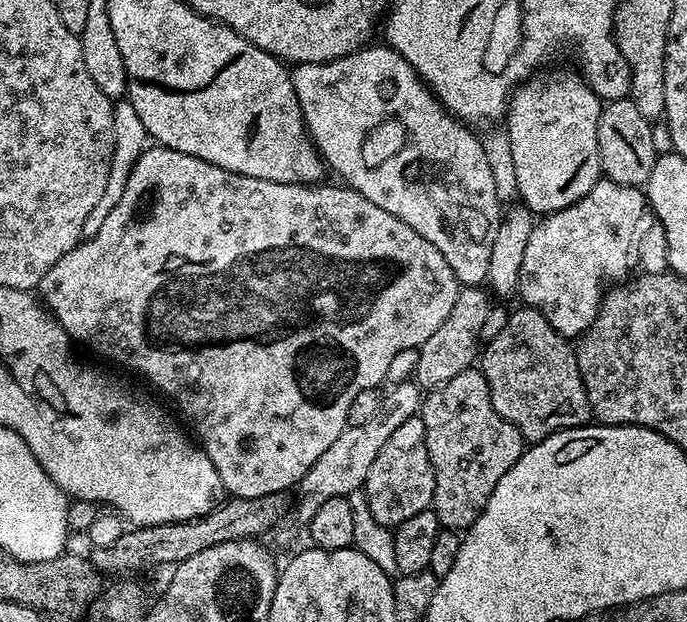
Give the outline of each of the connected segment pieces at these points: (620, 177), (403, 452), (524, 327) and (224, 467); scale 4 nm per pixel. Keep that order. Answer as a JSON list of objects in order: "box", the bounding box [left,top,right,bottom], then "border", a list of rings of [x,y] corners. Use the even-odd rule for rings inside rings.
[{"box":[598,98,658,186],"border":[[[631,98],[608,100],[600,109],[598,118],[598,158],[600,171],[605,177],[626,186],[647,185],[650,170],[658,155],[656,140],[652,137],[653,125],[634,106]]]},{"box":[362,415,434,528],"border":[[[419,415],[406,418],[390,438],[386,438],[386,446],[378,450],[378,458],[370,466],[370,474],[366,474],[366,482],[362,489],[367,496],[370,513],[380,524],[395,528],[414,514],[431,509],[434,496],[434,470],[426,450],[426,430]]]},{"box":[478,306,593,441],"border":[[[520,306],[517,312],[513,311],[506,326],[502,326],[494,339],[483,345],[478,367],[490,386],[490,402],[494,402],[494,410],[498,410],[506,422],[514,425],[523,434],[525,441],[544,440],[550,434],[567,428],[582,428],[593,419],[573,345],[559,330],[550,326],[548,319],[537,308]]]},{"box":[38,147,458,498],"border":[[[145,147],[126,182],[126,190],[122,190],[122,198],[118,198],[118,206],[110,210],[98,234],[89,240],[81,240],[70,254],[54,262],[38,289],[47,311],[56,317],[77,345],[85,344],[98,355],[109,356],[112,360],[124,356],[130,367],[137,368],[154,387],[161,388],[180,407],[181,414],[196,427],[195,439],[210,462],[214,462],[214,470],[218,470],[218,478],[222,478],[222,486],[229,497],[262,498],[266,494],[295,489],[306,470],[310,470],[310,466],[338,442],[348,427],[350,401],[361,390],[379,389],[396,356],[419,349],[426,338],[442,326],[446,314],[450,314],[454,306],[458,291],[456,275],[450,270],[450,262],[442,258],[433,244],[423,240],[415,230],[406,226],[406,222],[394,218],[394,214],[374,206],[374,202],[353,188],[320,187],[324,186],[279,184],[250,178],[227,172],[202,158],[182,154],[173,148]]]}]

